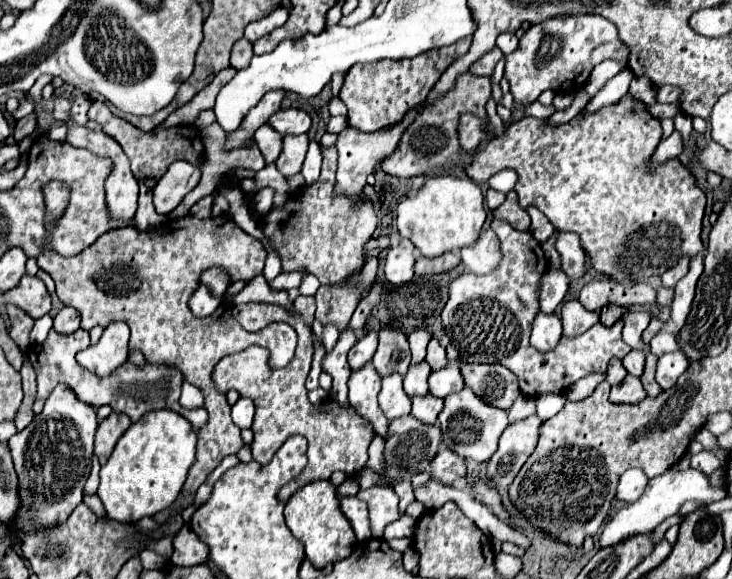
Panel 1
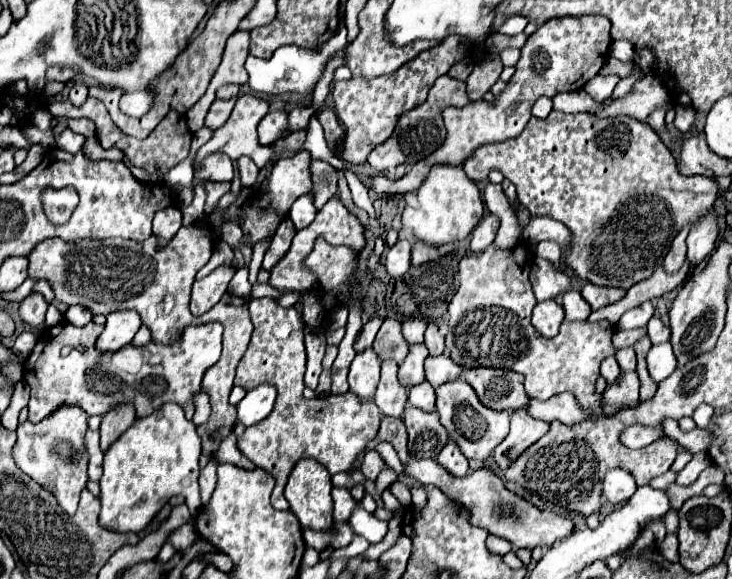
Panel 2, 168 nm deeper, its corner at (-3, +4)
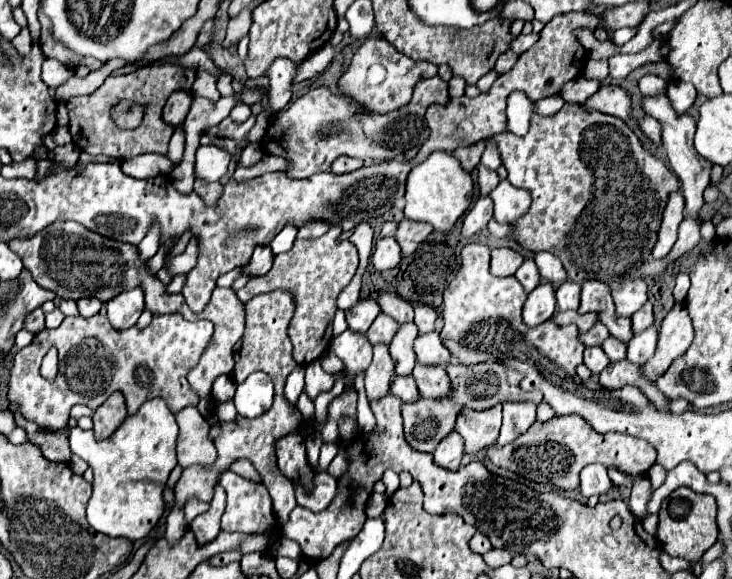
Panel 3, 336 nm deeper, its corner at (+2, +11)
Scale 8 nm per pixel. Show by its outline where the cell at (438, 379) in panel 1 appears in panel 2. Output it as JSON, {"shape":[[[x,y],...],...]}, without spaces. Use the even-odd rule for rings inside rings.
{"shape":[[[439,355],[439,357],[427,357],[425,359],[425,377],[433,387],[439,387],[441,383],[453,381],[461,375],[461,365],[453,363],[449,355]]]}

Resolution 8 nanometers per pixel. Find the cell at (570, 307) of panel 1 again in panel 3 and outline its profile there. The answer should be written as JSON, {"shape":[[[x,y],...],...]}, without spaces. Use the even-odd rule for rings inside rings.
{"shape":[[[562,282],[560,288],[556,290],[556,300],[558,300],[558,310],[576,310],[580,304],[580,284],[576,282]]]}

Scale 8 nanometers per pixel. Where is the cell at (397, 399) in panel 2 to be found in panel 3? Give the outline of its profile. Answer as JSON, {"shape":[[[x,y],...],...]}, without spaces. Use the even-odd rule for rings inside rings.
{"shape":[[[374,344],[372,364],[364,372],[366,394],[370,400],[378,400],[390,392],[390,382],[394,378],[394,362],[388,354],[386,344]]]}

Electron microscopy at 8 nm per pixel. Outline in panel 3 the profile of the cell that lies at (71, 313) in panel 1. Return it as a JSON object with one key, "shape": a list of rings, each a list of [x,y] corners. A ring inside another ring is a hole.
{"shape":[[[80,298],[78,300],[78,310],[80,310],[80,314],[84,316],[84,318],[88,318],[88,316],[94,316],[94,314],[98,314],[100,312],[100,308],[102,308],[102,300],[96,300],[96,298]]]}

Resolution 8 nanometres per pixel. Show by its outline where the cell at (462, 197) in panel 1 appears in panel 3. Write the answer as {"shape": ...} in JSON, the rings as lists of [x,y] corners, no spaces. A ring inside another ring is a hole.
{"shape":[[[436,150],[422,164],[410,170],[404,200],[404,216],[408,220],[428,222],[434,230],[448,232],[472,204],[472,178],[450,152]]]}

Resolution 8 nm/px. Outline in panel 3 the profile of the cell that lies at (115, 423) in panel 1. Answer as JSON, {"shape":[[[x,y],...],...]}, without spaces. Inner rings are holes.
{"shape":[[[114,392],[108,400],[94,412],[94,436],[96,440],[108,438],[126,418],[126,402],[122,392]]]}

